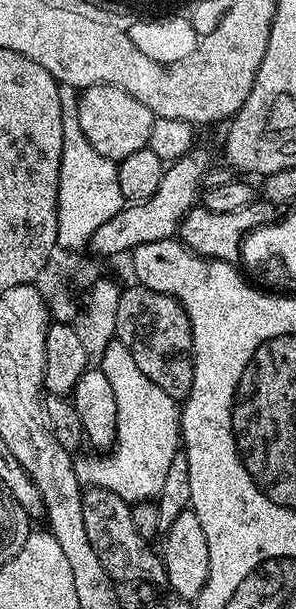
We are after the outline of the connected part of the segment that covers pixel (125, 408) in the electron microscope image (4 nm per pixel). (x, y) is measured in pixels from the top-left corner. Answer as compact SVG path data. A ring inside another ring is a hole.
M109 340L104 353L98 358L98 368L106 375L106 379L110 379L110 387L118 403L116 443L107 455L92 455L96 457L79 462L78 476L81 482L98 489L114 491L114 495L129 503L159 498L159 493L172 473L172 464L176 457L178 461L182 449L181 406L177 398L166 395L162 387L150 383L150 379L138 371L134 355L126 351L121 341Z

